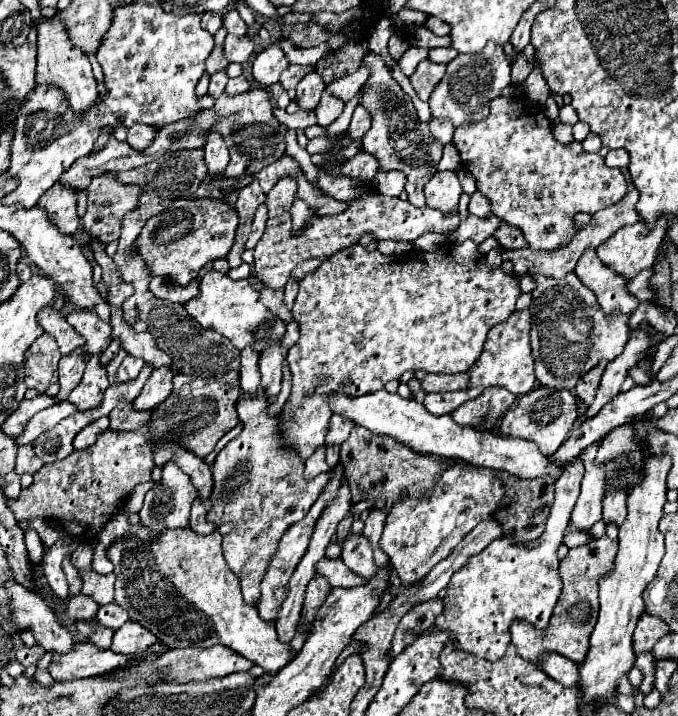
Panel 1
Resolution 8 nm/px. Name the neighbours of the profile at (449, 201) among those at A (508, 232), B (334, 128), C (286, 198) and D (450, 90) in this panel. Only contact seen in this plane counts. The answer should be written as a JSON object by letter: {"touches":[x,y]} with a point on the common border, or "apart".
{"A":"apart","B":"apart","C":{"touches":[440,210]},"D":"apart"}

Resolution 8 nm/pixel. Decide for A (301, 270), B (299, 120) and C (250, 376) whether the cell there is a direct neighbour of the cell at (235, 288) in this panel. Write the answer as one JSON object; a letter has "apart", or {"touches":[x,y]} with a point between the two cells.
{"A":"apart","B":"apart","C":{"touches":[252,347]}}

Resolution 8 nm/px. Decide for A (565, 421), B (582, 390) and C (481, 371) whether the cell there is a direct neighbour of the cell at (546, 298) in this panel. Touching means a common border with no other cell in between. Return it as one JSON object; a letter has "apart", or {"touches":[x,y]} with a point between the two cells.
{"A":{"touches":[553,387]},"B":{"touches":[589,371]},"C":{"touches":[531,346]}}

